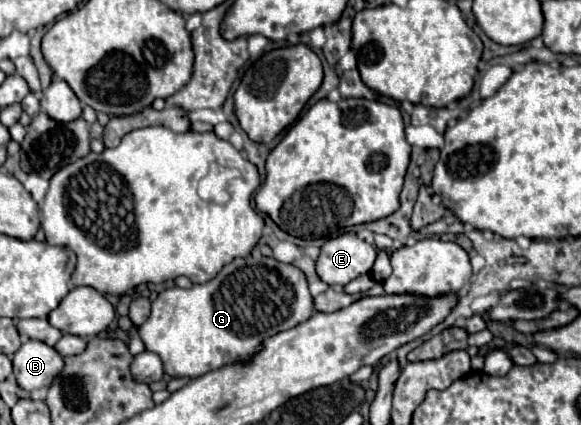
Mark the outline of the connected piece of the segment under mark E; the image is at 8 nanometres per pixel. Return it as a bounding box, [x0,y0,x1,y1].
[317,233,377,285]

